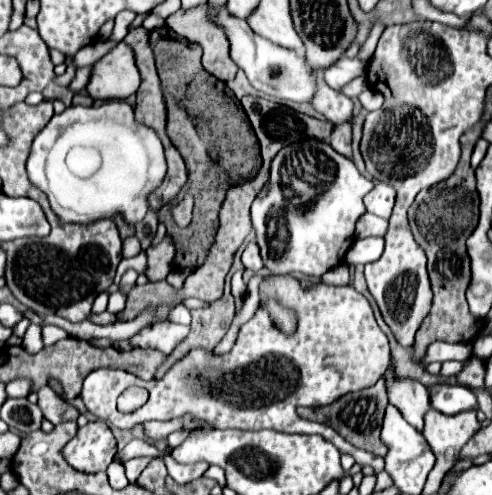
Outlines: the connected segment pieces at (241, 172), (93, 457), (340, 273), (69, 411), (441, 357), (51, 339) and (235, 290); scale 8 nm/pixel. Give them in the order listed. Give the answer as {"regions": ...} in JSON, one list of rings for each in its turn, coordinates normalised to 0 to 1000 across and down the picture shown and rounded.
{"regions":[[[[337,53],[313,61],[305,69],[305,81],[309,81],[309,101],[317,109],[317,137],[325,145],[325,162],[333,166],[333,194],[341,202],[341,275],[382,335],[382,392],[394,396],[394,436],[386,457],[362,461],[350,440],[346,416],[333,416],[321,428],[321,444],[337,457],[358,497],[350,541],[354,545],[402,541],[407,533],[415,533],[423,505],[435,493],[439,461],[443,461],[443,428],[467,380],[463,360],[443,352],[443,335],[447,343],[467,352],[472,372],[504,368],[528,347],[533,335],[528,295],[504,242],[488,242],[488,238],[482,242],[480,236],[472,242],[472,234],[492,218],[484,202],[455,196],[455,210],[445,210],[445,190],[431,188],[431,180],[439,178],[433,164],[441,162],[411,133],[413,105],[402,89],[386,87],[382,93],[372,87],[350,87],[350,61]]],[[[179,853],[134,897],[130,925],[163,954],[203,954],[230,933],[234,897],[226,897],[226,869],[211,853]]],[[[687,533],[683,541],[667,545],[654,558],[654,570],[667,570],[675,578],[703,578],[711,566],[711,537],[707,533]]],[[[89,780],[81,788],[77,820],[81,820],[89,844],[102,848],[106,857],[122,857],[134,848],[159,848],[159,840],[163,840],[163,832],[150,820],[142,820],[138,812],[130,812],[126,804],[118,804],[102,780]]],[[[886,691],[878,703],[870,703],[866,735],[874,731],[907,731],[907,727],[947,727],[959,715],[959,695],[939,691],[939,695],[907,695],[907,691]]],[[[93,655],[93,659],[85,663],[85,687],[89,687],[89,699],[102,699],[102,695],[126,687],[126,683],[138,683],[138,675],[134,675],[126,663],[106,659],[106,655]]],[[[484,545],[470,564],[470,592],[478,602],[480,632],[492,624],[500,600],[502,576],[492,562],[494,549],[494,545]]]]}

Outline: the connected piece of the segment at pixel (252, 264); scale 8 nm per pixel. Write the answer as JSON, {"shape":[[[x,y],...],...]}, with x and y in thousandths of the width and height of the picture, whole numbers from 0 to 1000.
{"shape":[[[508,489],[508,493],[500,497],[500,505],[496,505],[496,513],[492,513],[492,529],[496,529],[500,545],[512,545],[512,549],[528,549],[528,545],[537,541],[520,489]]]}

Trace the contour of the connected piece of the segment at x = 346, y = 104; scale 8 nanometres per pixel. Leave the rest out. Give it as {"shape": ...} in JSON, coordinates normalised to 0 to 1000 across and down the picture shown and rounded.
{"shape":[[[650,170],[650,186],[642,186],[642,202],[634,202],[634,214],[675,251],[715,246],[720,206],[691,186],[675,186],[667,170]]]}

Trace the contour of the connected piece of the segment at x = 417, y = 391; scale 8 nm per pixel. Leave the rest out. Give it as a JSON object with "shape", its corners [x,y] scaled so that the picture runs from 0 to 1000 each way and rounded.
{"shape":[[[793,747],[780,756],[785,760],[785,776],[789,776],[789,804],[793,816],[801,816],[817,840],[850,869],[862,869],[862,840],[866,832],[878,824],[874,820],[874,796],[870,788],[841,768],[809,768],[809,772],[793,772]]]}

